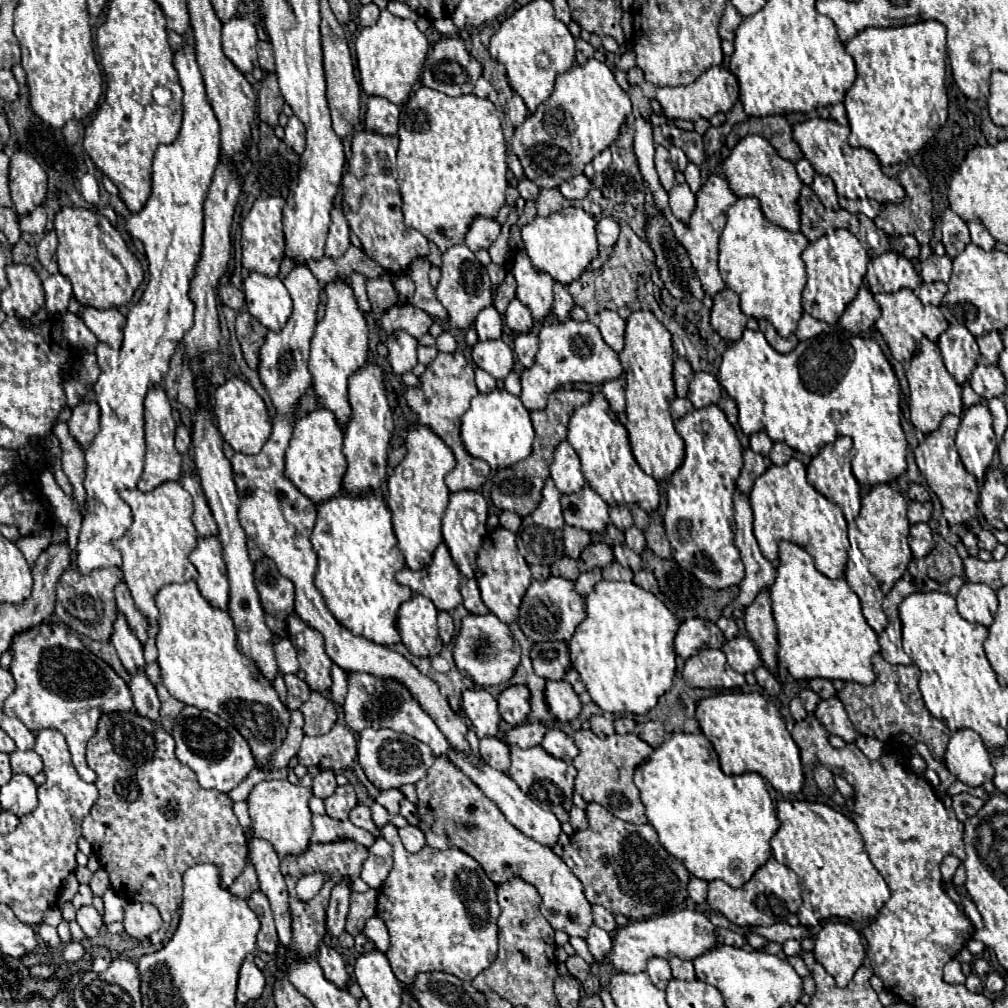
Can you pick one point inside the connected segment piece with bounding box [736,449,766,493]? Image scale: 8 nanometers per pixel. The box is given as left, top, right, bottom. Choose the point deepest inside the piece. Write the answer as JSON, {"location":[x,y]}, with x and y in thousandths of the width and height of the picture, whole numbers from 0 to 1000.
{"location":[748,462]}

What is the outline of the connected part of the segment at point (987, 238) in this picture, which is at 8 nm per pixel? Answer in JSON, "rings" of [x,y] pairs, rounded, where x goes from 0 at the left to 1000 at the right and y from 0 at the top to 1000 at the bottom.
{"rings":[[[964,219],[964,221],[960,221],[960,225],[962,225],[962,233],[964,233],[964,241],[966,243],[974,245],[976,249],[984,249],[986,247],[988,239],[984,237],[984,233],[980,231],[980,227],[976,223],[972,223],[970,219]]]}

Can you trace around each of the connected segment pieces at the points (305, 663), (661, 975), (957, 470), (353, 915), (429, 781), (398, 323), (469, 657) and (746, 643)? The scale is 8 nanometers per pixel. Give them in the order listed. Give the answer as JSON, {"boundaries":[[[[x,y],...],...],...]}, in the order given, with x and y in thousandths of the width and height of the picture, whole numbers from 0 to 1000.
{"boundaries":[[[[292,608],[284,614],[286,618],[286,632],[294,634],[294,630],[302,630],[304,632],[304,646],[296,648],[296,656],[300,666],[304,668],[304,678],[310,686],[317,686],[317,684],[327,684],[329,682],[329,672],[327,672],[327,662],[329,662],[329,654],[323,650],[321,646],[321,634],[319,630],[306,622],[302,616],[298,616],[298,612],[294,612]]],[[[647,949],[643,953],[643,961],[641,961],[645,973],[653,979],[653,981],[661,981],[663,973],[667,971],[667,965],[665,965],[665,957],[661,951],[655,951],[655,949]]],[[[938,412],[933,420],[933,424],[925,430],[919,432],[917,439],[913,439],[907,447],[909,451],[909,459],[913,469],[919,473],[923,485],[931,491],[935,505],[937,505],[937,513],[942,521],[952,521],[956,517],[962,517],[966,513],[970,513],[970,479],[968,475],[956,465],[948,441],[946,441],[946,434],[952,422],[952,414],[948,412]]],[[[363,884],[363,886],[351,886],[347,890],[347,904],[345,904],[345,914],[343,914],[343,924],[347,928],[355,928],[361,922],[363,912],[373,908],[373,884]]],[[[435,751],[425,763],[421,775],[413,777],[415,785],[415,807],[417,822],[423,828],[423,836],[431,842],[454,840],[468,848],[482,868],[490,876],[500,876],[504,870],[516,870],[530,878],[538,890],[536,904],[550,922],[558,922],[563,928],[581,932],[585,918],[589,916],[587,898],[579,890],[579,880],[575,872],[565,864],[565,860],[544,840],[520,826],[516,826],[502,811],[496,807],[492,797],[488,797],[472,779],[456,767],[442,751]]],[[[397,303],[393,307],[385,307],[381,309],[377,320],[379,320],[379,326],[389,332],[393,328],[403,328],[407,330],[411,336],[417,336],[421,330],[425,330],[427,322],[429,322],[429,314],[411,305],[411,303]]],[[[490,608],[484,610],[462,610],[456,620],[456,628],[450,638],[450,658],[456,668],[464,670],[472,680],[486,682],[508,674],[516,652],[510,646],[508,626]]],[[[728,632],[728,634],[720,636],[716,646],[722,652],[724,662],[732,668],[742,668],[742,666],[748,666],[750,662],[756,660],[752,646],[742,632]]]]}

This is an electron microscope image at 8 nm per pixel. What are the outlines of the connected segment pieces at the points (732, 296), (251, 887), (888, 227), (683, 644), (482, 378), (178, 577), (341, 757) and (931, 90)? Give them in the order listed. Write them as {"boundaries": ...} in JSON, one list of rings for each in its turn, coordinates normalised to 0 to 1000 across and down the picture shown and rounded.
{"boundaries":[[[[718,287],[708,295],[708,305],[704,313],[708,328],[722,338],[732,338],[740,326],[740,313],[734,309],[732,293],[726,287]]],[[[244,850],[244,860],[240,864],[240,868],[232,874],[232,878],[226,880],[226,884],[238,892],[244,892],[246,886],[254,884],[256,882],[256,870],[254,870],[254,862],[248,854],[248,850]]],[[[903,162],[895,172],[889,174],[891,182],[899,188],[899,197],[891,203],[875,203],[871,215],[867,217],[869,225],[875,227],[883,235],[893,235],[893,233],[907,233],[913,243],[921,243],[927,231],[927,221],[925,221],[925,193],[923,193],[923,182],[921,178]]],[[[694,612],[679,616],[669,634],[671,650],[681,656],[698,642],[704,642],[704,644],[716,642],[716,632],[712,636],[712,626],[714,624],[710,622],[710,618],[694,614]]],[[[472,366],[472,382],[476,390],[486,390],[488,386],[492,386],[492,376],[478,366]]],[[[163,477],[147,489],[141,489],[139,485],[125,485],[119,489],[119,493],[131,505],[131,521],[113,543],[121,551],[123,578],[127,580],[137,604],[149,614],[149,636],[143,640],[143,654],[145,658],[151,658],[155,656],[153,632],[157,628],[157,604],[153,602],[155,588],[167,578],[185,578],[194,574],[194,563],[187,555],[196,535],[190,521],[192,501],[188,489],[177,477]]],[[[333,717],[327,727],[317,731],[302,731],[294,747],[296,755],[304,761],[313,759],[323,765],[351,763],[353,759],[353,731],[349,723]]],[[[913,21],[897,27],[857,29],[839,43],[839,51],[847,59],[851,70],[836,100],[844,129],[841,141],[845,146],[859,146],[869,152],[877,166],[903,160],[940,118],[938,32],[933,21]]]]}

